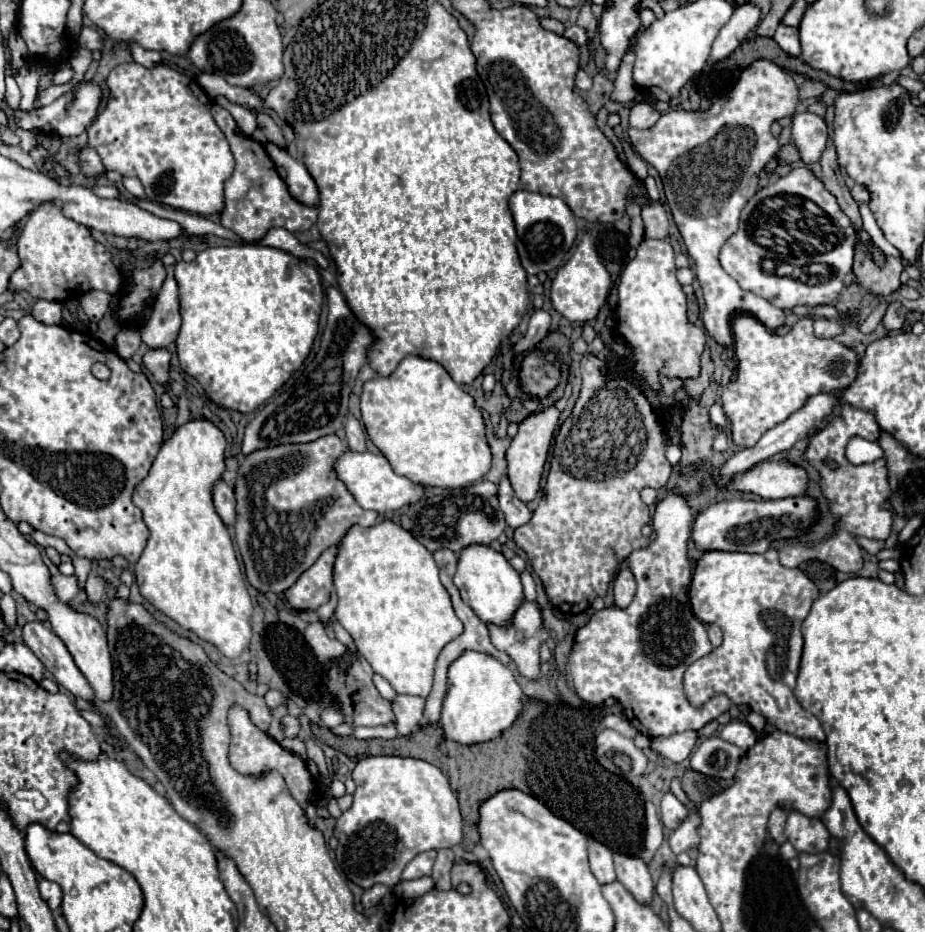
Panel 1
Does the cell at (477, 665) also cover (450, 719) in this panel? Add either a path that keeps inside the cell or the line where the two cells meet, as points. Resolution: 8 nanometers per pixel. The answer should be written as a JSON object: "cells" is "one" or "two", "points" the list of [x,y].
{"cells":"one","points":[[464,688],[446,718]]}

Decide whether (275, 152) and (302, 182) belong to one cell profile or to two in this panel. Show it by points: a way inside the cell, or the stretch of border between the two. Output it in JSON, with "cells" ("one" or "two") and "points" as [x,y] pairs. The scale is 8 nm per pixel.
{"cells":"one","points":[[292,165]]}

